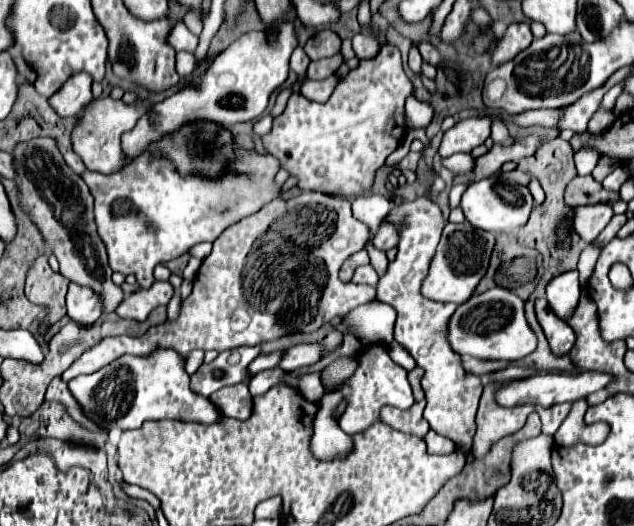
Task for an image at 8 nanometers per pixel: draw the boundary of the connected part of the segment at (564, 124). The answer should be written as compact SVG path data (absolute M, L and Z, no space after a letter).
M601 85L599 89L593 89L591 93L585 93L579 101L575 101L575 105L563 107L561 109L561 117L555 125L557 131L563 129L573 129L575 133L583 133L591 121L591 117L599 111L601 107L601 99L607 93L607 85Z

